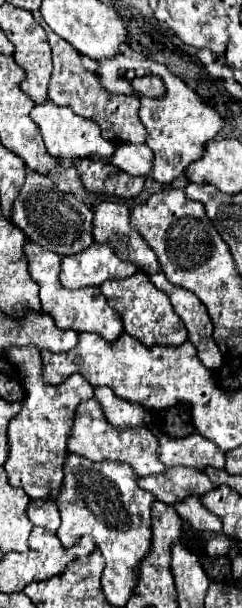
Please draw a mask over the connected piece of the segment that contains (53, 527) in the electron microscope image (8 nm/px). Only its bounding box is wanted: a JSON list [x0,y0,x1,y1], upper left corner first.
[28,500,60,532]

